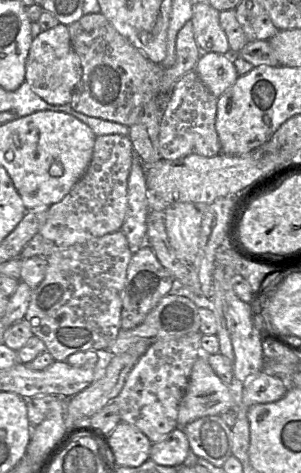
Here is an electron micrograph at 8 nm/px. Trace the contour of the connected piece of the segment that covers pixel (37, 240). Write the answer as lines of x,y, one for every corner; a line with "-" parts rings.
118,134
97,136
92,160
85,174
61,201
47,208
46,222
24,246
18,258
47,256
60,249
120,231
128,212
128,178
133,157
134,148
129,136

